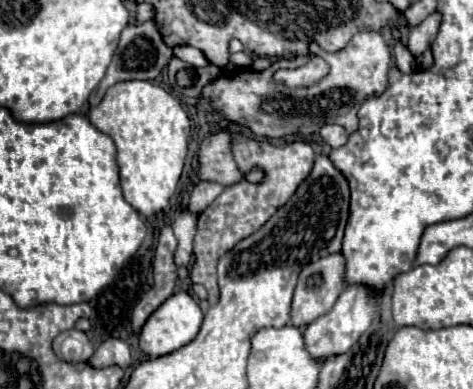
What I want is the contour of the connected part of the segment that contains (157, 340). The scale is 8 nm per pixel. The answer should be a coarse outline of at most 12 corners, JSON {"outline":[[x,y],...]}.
{"outline":[[177,292],[149,316],[139,346],[149,358],[197,336],[203,312]]}

